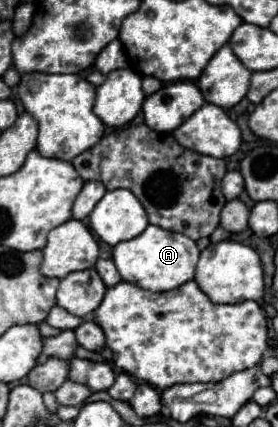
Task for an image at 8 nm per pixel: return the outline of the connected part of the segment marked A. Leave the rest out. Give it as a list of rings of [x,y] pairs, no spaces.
[[[149,225],[141,235],[129,241],[121,241],[113,249],[113,261],[123,281],[133,283],[141,289],[165,293],[181,287],[195,277],[195,267],[199,261],[199,249],[193,239],[181,233],[165,231],[157,225]]]

